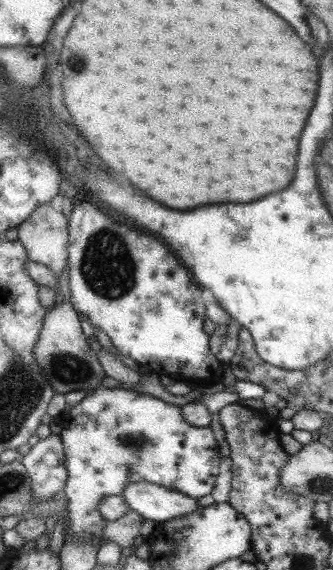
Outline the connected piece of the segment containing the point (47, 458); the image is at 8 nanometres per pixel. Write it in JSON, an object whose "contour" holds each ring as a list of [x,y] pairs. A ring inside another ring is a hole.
{"contour":[[[52,434],[40,439],[19,460],[31,477],[32,492],[36,499],[57,495],[59,490],[64,490],[68,466],[65,466],[64,446],[60,436]]]}

